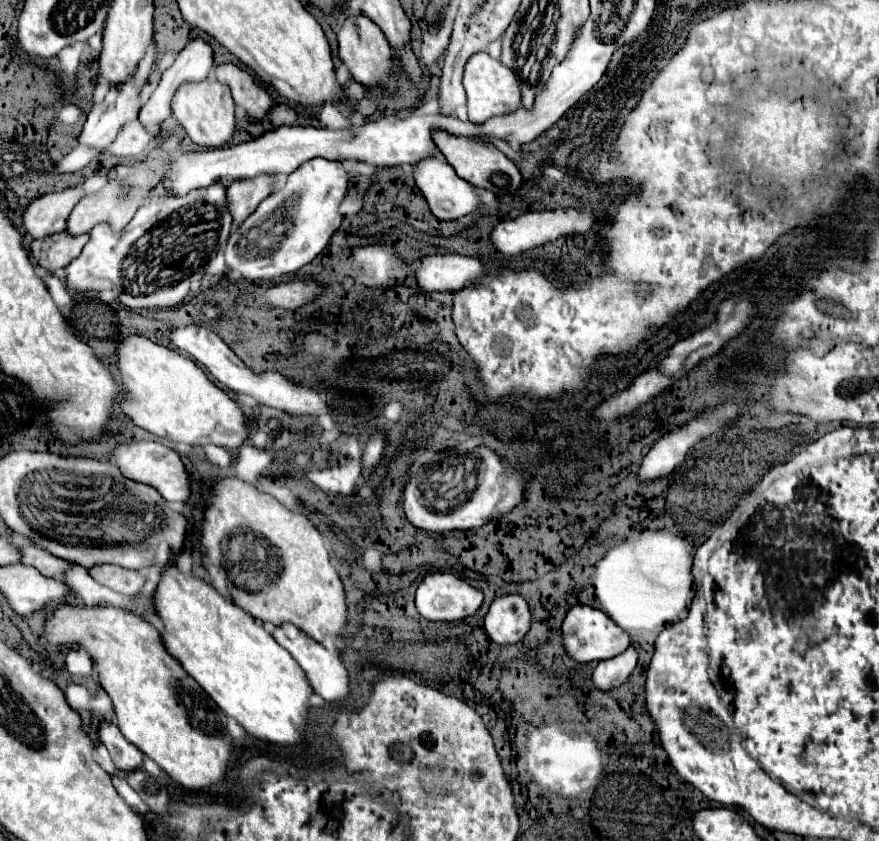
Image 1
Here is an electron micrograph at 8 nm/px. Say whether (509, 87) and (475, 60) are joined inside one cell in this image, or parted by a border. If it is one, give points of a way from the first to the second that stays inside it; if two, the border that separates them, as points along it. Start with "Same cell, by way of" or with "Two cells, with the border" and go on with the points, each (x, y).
Same cell, by way of (499, 86), (482, 74)

